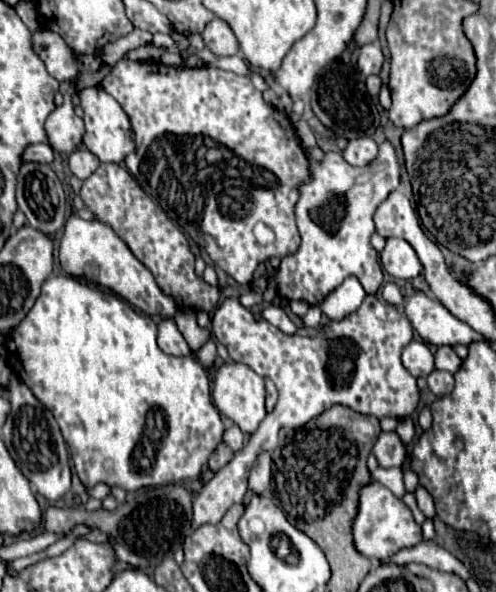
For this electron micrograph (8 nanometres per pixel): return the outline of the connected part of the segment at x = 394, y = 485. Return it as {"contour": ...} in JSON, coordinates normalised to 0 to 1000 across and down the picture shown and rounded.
{"contour":[[[760,791],[752,797],[752,811],[768,814],[772,821],[780,821],[800,841],[813,841],[817,838],[817,821],[813,821],[813,797],[808,791]]]}

